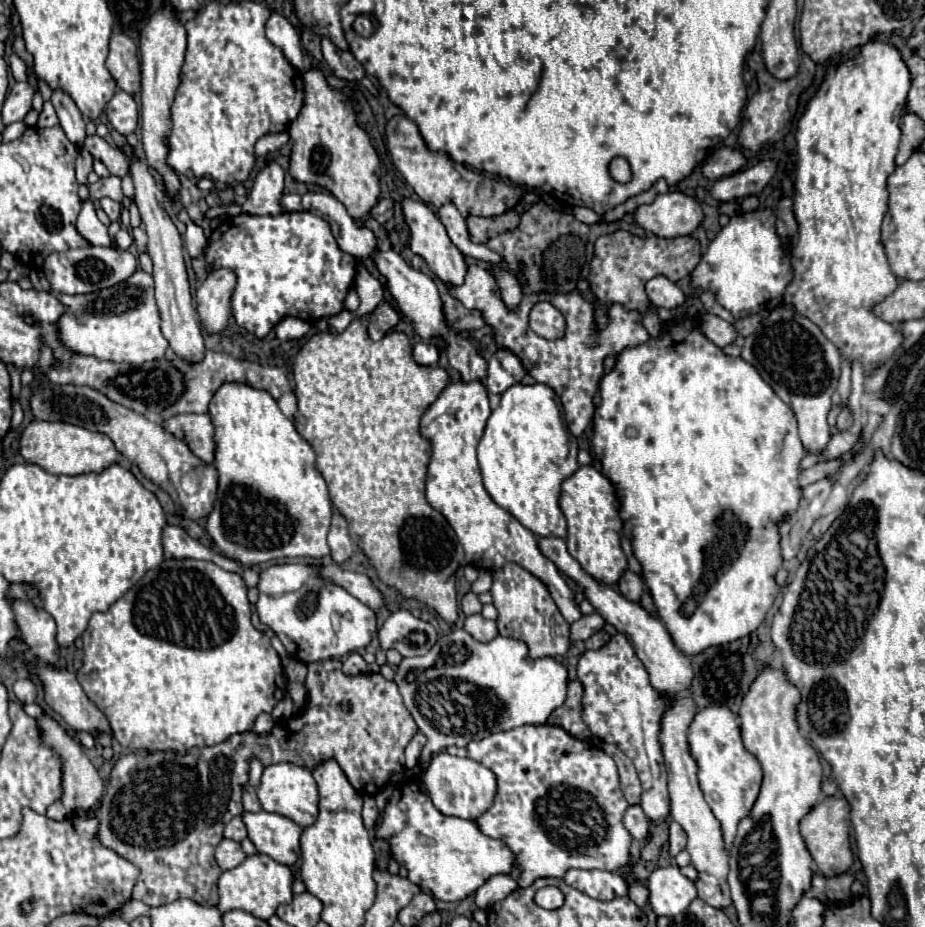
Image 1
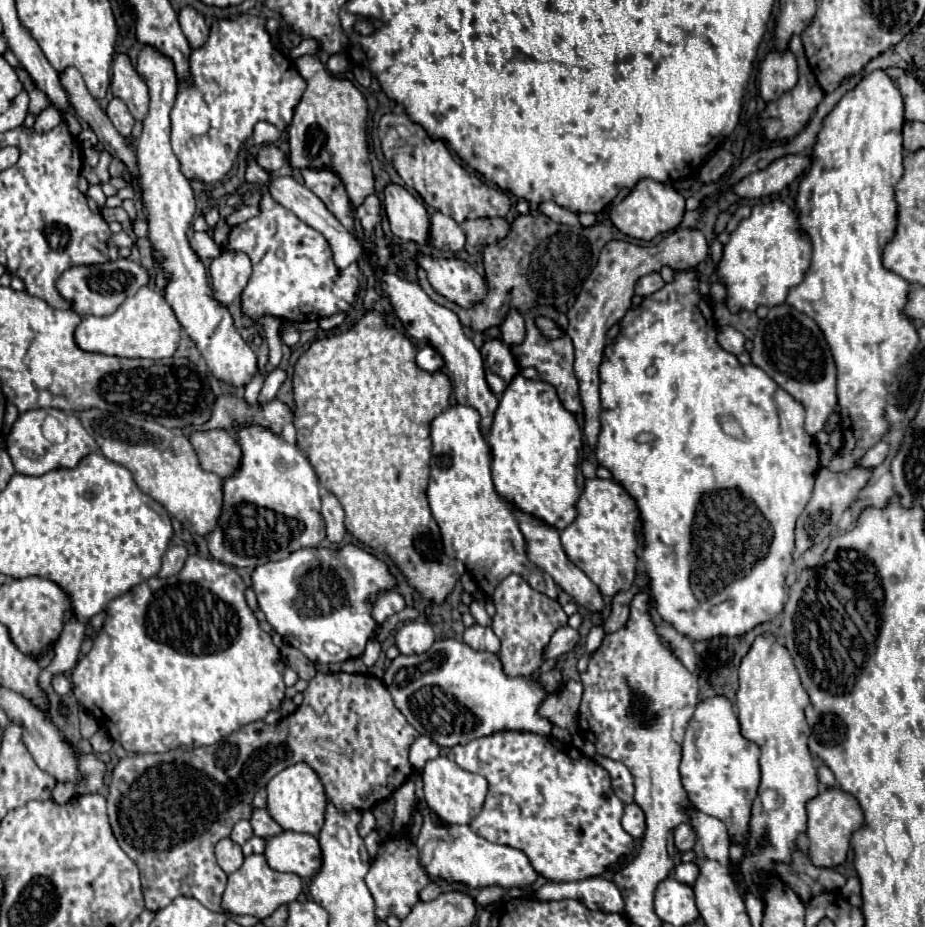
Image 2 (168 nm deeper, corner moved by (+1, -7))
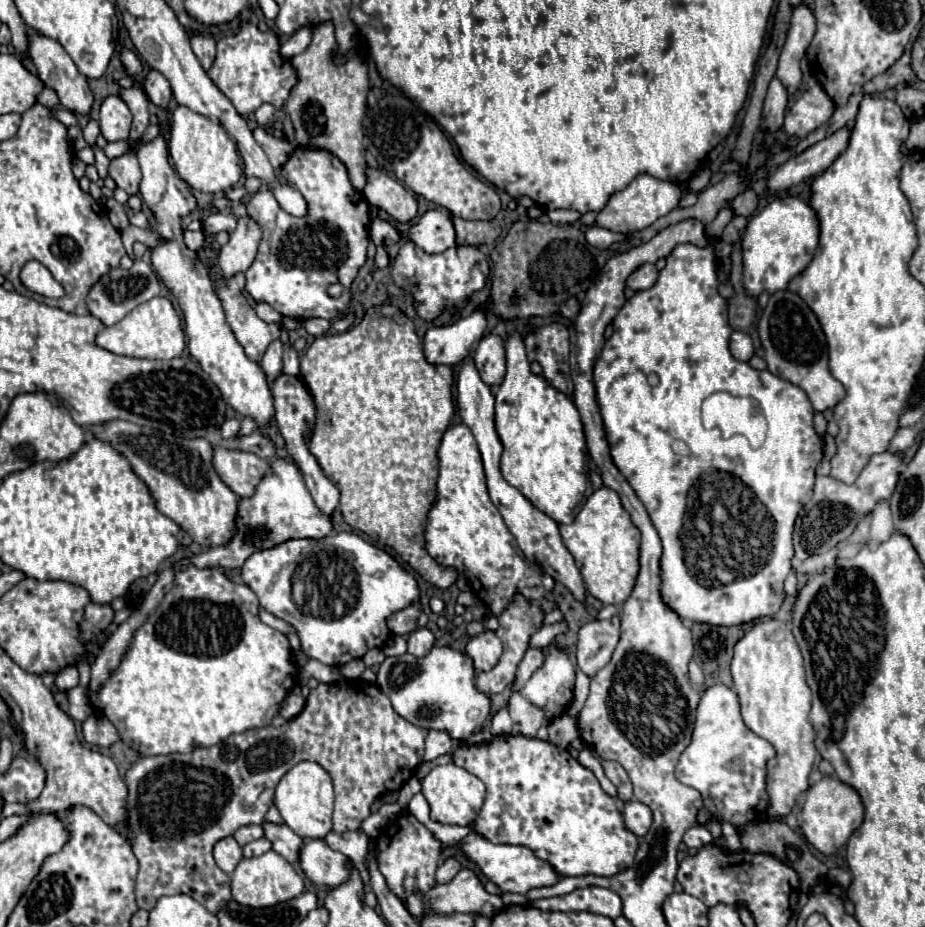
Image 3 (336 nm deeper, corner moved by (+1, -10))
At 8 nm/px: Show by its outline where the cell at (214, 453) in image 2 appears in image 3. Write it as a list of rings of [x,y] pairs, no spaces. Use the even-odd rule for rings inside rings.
[[[215,448],[213,466],[219,478],[239,496],[253,496],[257,484],[269,470],[269,462],[251,454],[251,452],[235,452],[225,448]]]

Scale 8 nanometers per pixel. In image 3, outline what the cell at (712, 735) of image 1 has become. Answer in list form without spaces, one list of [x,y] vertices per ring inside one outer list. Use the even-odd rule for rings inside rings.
[[[715,684],[701,696],[693,740],[681,754],[675,776],[679,782],[697,788],[703,798],[707,798],[703,800],[705,808],[719,822],[731,822],[737,830],[741,830],[747,822],[757,820],[767,810],[767,762],[773,756],[775,748],[745,728],[737,694],[725,684]]]

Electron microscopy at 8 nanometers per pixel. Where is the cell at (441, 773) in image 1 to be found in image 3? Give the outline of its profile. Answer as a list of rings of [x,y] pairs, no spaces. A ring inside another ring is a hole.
[[[445,764],[435,766],[425,778],[423,778],[423,796],[431,806],[431,820],[439,824],[455,824],[455,826],[469,826],[477,818],[483,800],[485,800],[485,784],[469,774],[465,768],[457,764]]]

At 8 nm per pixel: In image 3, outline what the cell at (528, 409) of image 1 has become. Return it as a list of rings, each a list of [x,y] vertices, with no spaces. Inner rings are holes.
[[[513,334],[507,340],[505,350],[507,350],[507,374],[495,396],[495,426],[497,432],[501,432],[499,438],[503,442],[501,456],[503,478],[549,518],[553,518],[559,524],[571,524],[587,498],[587,490],[591,490],[591,482],[585,470],[585,434],[579,412],[569,396],[553,388],[543,376],[531,372],[529,360],[525,356],[525,346],[519,334]]]

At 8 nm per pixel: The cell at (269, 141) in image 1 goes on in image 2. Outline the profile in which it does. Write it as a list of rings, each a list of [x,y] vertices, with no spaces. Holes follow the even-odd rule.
[[[257,123],[253,129],[255,145],[273,145],[279,139],[279,129],[271,123]]]

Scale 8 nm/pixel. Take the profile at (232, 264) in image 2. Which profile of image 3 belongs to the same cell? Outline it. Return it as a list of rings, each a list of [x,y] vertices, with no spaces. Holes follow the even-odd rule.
[[[249,214],[237,220],[237,228],[219,252],[219,268],[225,278],[231,278],[253,264],[261,236],[261,226]]]

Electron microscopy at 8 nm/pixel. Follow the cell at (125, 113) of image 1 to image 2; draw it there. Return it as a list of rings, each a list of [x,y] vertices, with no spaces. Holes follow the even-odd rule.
[[[111,99],[111,103],[109,103],[109,107],[107,107],[107,117],[111,119],[111,123],[115,125],[115,129],[121,133],[121,135],[125,135],[125,137],[129,137],[131,135],[131,129],[133,129],[133,125],[135,125],[135,119],[133,119],[133,115],[129,113],[129,109],[127,109],[127,105],[121,101],[121,99]]]

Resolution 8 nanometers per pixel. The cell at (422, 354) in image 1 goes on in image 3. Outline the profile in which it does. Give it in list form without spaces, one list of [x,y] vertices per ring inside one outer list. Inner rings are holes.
[[[481,306],[469,316],[463,316],[449,326],[431,328],[427,330],[423,340],[425,358],[431,364],[447,364],[447,366],[461,364],[471,354],[475,340],[477,342],[481,340],[485,328],[487,318]]]

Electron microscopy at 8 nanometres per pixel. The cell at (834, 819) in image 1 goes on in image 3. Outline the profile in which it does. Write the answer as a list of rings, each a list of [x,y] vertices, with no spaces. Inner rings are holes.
[[[823,776],[805,792],[805,804],[801,810],[801,830],[809,844],[813,844],[823,854],[835,854],[849,836],[863,822],[863,802],[857,790],[837,776]]]

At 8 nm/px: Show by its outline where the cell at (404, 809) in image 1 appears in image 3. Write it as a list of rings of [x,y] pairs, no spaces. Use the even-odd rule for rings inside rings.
[[[469,834],[461,842],[461,852],[477,862],[483,870],[483,874],[495,882],[503,892],[515,892],[515,894],[527,894],[531,888],[543,888],[553,886],[559,882],[559,874],[553,870],[553,866],[541,858],[537,858],[529,848],[525,846],[511,846],[511,844],[493,844],[485,840],[479,834]]]

